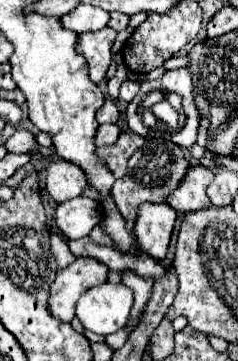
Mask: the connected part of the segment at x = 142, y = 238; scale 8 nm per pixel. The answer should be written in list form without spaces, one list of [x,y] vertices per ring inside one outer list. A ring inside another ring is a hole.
[[[147,203],[139,207],[135,219],[135,235],[139,247],[155,259],[163,259],[171,241],[177,213],[167,203]]]

